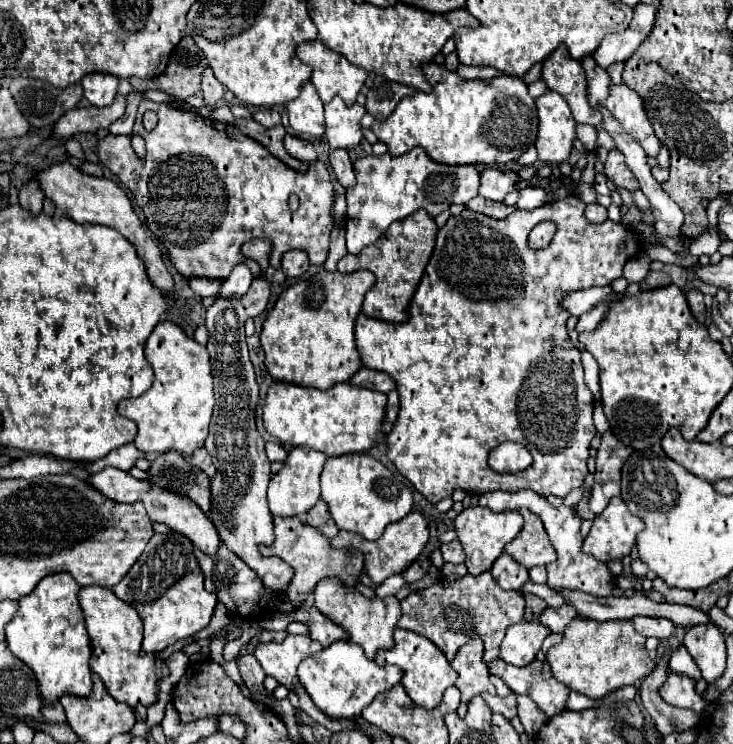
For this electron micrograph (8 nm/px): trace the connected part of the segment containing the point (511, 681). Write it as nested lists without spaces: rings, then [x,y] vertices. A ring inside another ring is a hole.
[[[496,659],[490,663],[490,673],[500,677],[514,693],[528,695],[546,717],[554,717],[566,709],[570,689],[556,681],[550,667],[538,659],[526,667],[514,667]]]

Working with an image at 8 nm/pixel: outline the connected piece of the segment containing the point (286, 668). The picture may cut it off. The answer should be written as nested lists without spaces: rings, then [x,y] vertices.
[[[288,635],[282,643],[258,643],[254,657],[262,665],[264,673],[278,679],[280,685],[298,693],[300,679],[296,669],[302,659],[318,653],[318,647],[308,635]]]

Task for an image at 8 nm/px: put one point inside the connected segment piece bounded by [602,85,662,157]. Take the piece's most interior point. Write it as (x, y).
(625, 105)

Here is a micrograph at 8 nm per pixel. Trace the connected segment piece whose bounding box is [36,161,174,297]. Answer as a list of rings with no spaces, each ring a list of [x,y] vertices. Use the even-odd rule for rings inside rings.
[[[56,163],[52,165],[50,169],[44,169],[40,175],[36,175],[38,181],[40,181],[40,187],[44,191],[44,195],[48,199],[52,199],[52,203],[64,213],[68,215],[70,219],[74,219],[76,223],[92,223],[92,225],[108,225],[116,231],[120,231],[134,247],[136,247],[136,253],[140,255],[140,259],[144,261],[146,265],[146,273],[152,281],[152,285],[166,297],[174,295],[174,279],[172,275],[168,273],[166,265],[164,265],[164,259],[162,259],[162,253],[160,253],[160,247],[146,235],[140,219],[136,217],[136,213],[132,211],[132,205],[130,205],[130,199],[126,197],[124,189],[120,189],[114,181],[110,179],[104,179],[104,177],[90,177],[90,175],[84,175],[80,173],[80,169],[72,167],[70,163]]]

